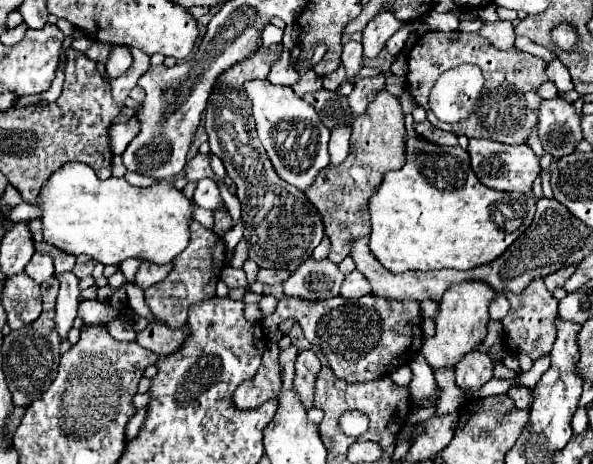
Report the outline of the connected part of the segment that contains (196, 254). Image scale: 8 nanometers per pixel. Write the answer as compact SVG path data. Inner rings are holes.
M195 218L189 222L189 230L191 230L189 246L173 260L173 270L167 274L163 282L157 282L155 286L149 286L145 290L145 302L149 310L153 312L155 318L163 320L167 326L185 326L189 306L215 296L215 286L219 282L221 268L225 266L227 246L223 238L213 234L213 230L199 224Z

